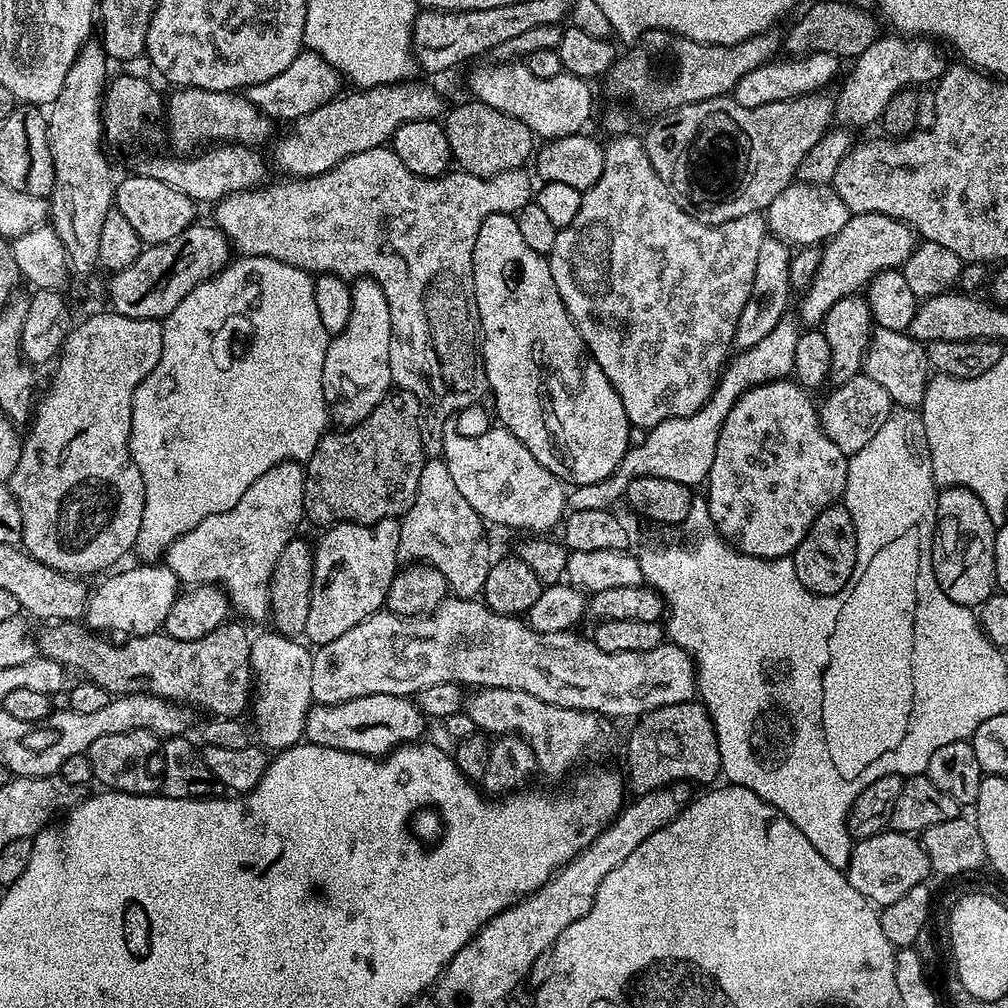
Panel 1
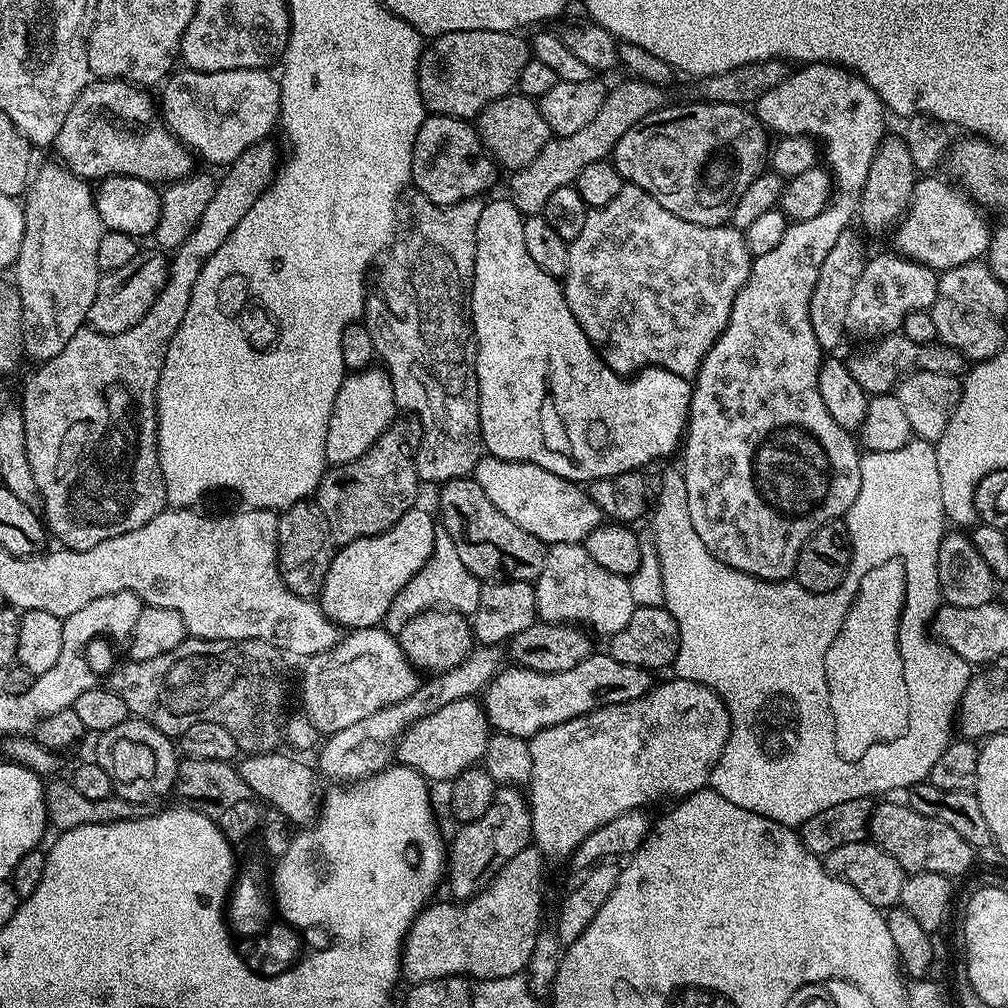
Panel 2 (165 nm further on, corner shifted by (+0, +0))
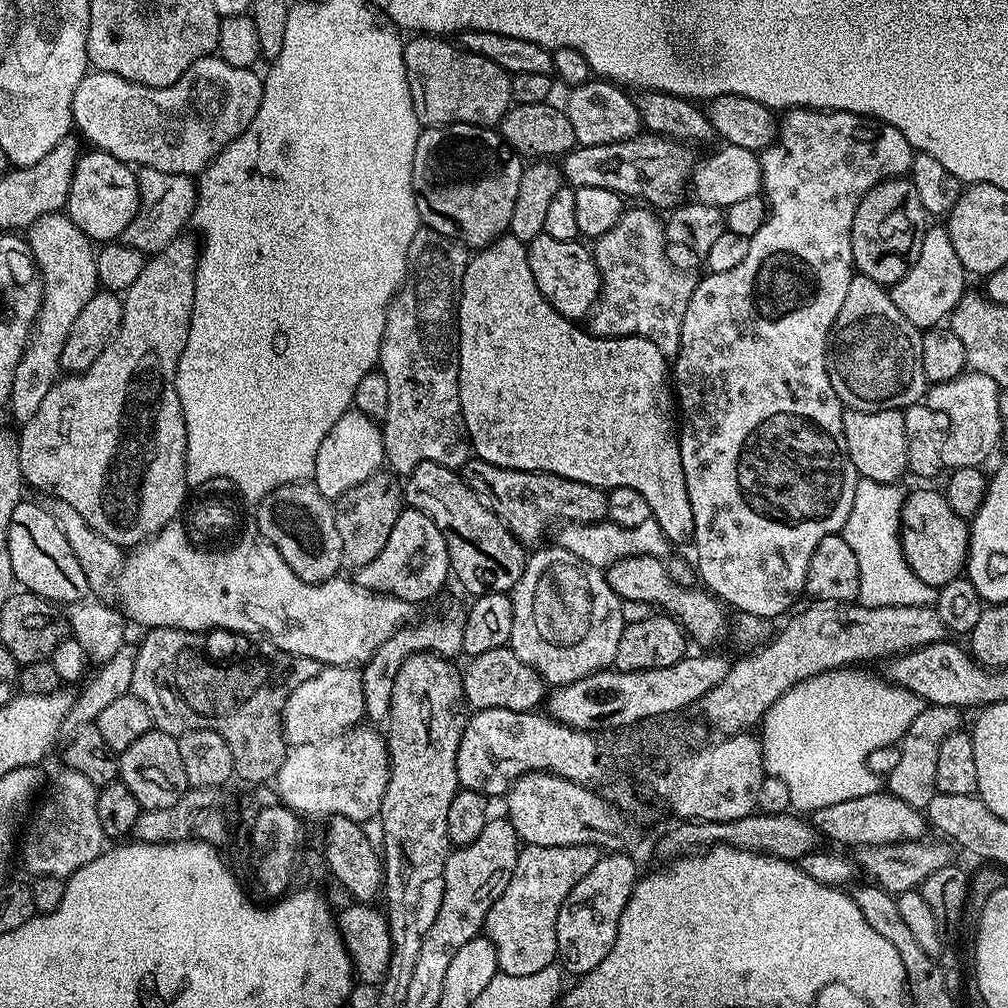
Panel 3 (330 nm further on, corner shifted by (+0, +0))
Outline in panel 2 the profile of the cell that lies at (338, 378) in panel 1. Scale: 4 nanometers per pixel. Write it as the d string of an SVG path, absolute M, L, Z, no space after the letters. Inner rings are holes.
M369 366L361 372L345 375L342 386L338 390L338 398L334 398L334 410L330 418L330 426L326 430L326 458L328 464L335 466L354 462L374 446L374 442L397 419L398 409L394 398L394 386L390 382L387 372L380 366Z

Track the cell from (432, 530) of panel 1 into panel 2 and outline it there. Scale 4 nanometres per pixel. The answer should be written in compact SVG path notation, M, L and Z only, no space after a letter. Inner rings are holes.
M443 530L437 531L430 558L422 566L422 570L414 574L414 578L410 578L410 582L406 582L402 590L398 590L394 602L390 602L390 610L386 610L383 627L393 634L399 634L402 626L406 626L412 616L428 608L451 608L454 612L470 614L478 610L481 587L479 578L470 574L470 570L466 570L466 565L462 563L462 558L458 558L458 550L454 550L452 539Z

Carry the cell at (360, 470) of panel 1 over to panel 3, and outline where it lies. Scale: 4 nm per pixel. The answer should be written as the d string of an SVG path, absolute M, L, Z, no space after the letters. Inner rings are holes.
M388 470L376 472L366 478L366 482L358 482L354 490L346 490L346 494L334 501L334 507L338 538L342 538L342 565L345 569L359 570L382 554L386 541L390 539L390 530L394 530L394 522L398 522L405 510L401 477Z

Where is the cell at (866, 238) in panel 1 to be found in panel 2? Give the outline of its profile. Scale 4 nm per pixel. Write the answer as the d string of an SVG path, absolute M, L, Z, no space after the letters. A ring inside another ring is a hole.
M936 174L921 175L914 186L908 211L900 217L891 233L892 244L896 247L893 249L899 255L916 260L927 268L935 268L937 273L981 259L988 251L994 231L993 225L988 225L984 217L987 216L985 209L967 192L945 180L939 180Z

